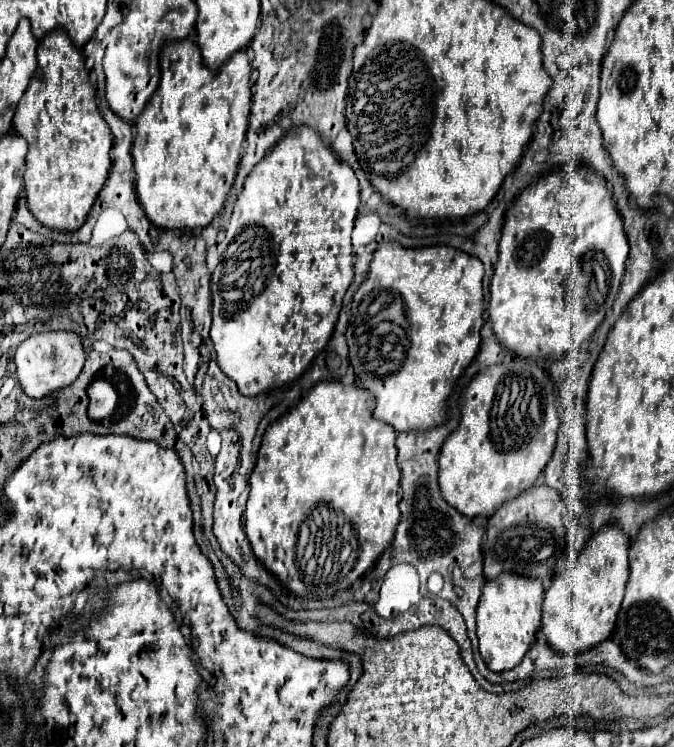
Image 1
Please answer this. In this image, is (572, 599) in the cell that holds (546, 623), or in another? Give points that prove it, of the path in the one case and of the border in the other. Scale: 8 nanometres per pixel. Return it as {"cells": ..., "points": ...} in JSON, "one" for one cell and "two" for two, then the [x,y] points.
{"cells":"one","points":[[564,615]]}

